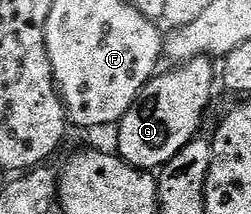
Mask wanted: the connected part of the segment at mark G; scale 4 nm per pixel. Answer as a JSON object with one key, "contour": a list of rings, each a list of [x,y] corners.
{"contour":[[[196,56],[184,64],[172,66],[169,72],[163,72],[149,80],[115,129],[115,151],[120,159],[135,168],[159,170],[178,154],[178,150],[197,139],[200,119],[212,100],[214,64],[209,57]]]}

